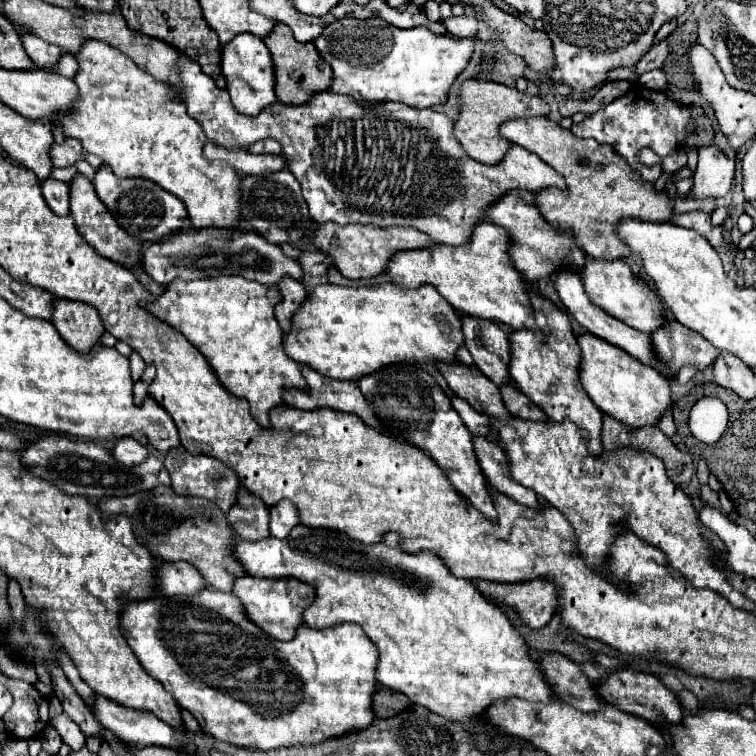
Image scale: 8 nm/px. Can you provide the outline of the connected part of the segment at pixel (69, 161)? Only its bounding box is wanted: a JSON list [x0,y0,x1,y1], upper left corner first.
[51,138,83,168]

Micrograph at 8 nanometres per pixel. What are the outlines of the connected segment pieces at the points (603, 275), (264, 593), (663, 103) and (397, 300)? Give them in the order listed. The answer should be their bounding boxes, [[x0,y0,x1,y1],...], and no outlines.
[[579,258,665,334],[233,576,315,640],[571,88,693,182],[283,282,463,380]]

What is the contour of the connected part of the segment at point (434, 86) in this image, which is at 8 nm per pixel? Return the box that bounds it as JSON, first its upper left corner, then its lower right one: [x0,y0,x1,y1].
[313,18,473,108]

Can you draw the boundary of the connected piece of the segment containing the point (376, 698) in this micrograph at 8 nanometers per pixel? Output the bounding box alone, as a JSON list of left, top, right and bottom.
[373,688,411,718]

